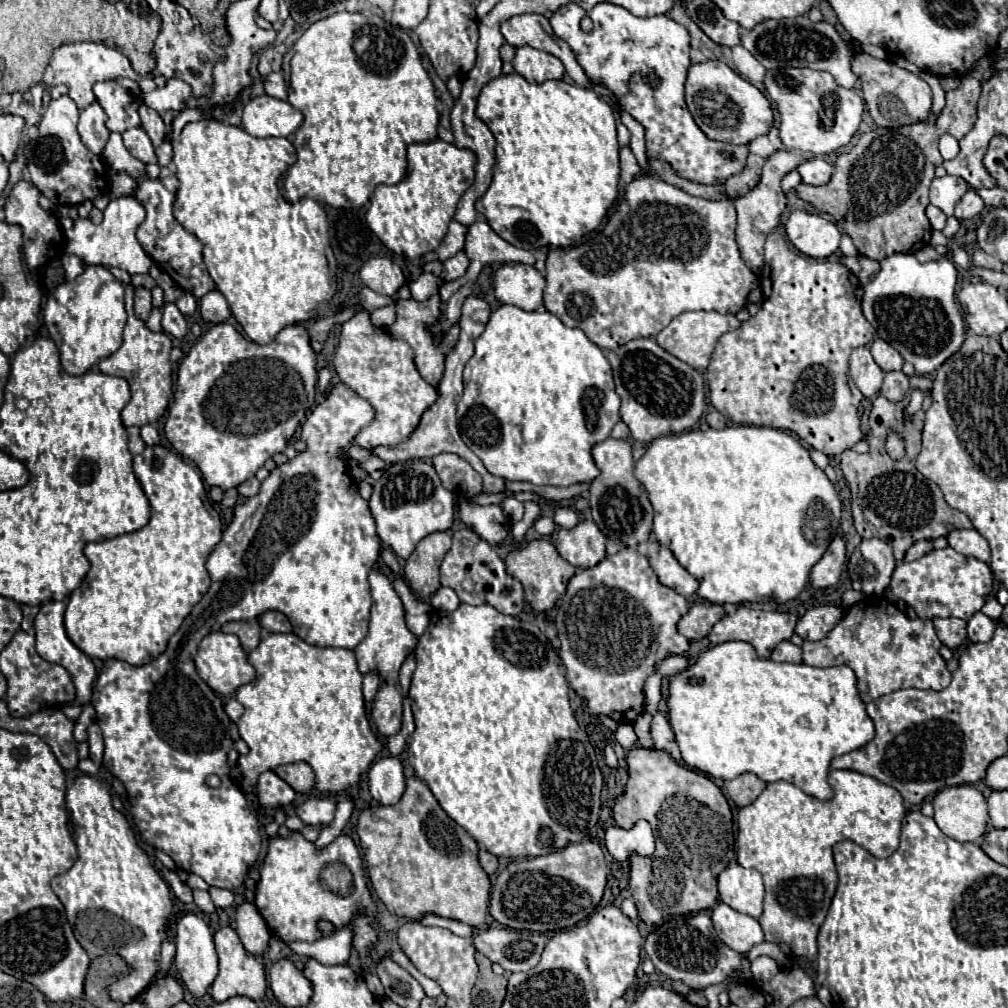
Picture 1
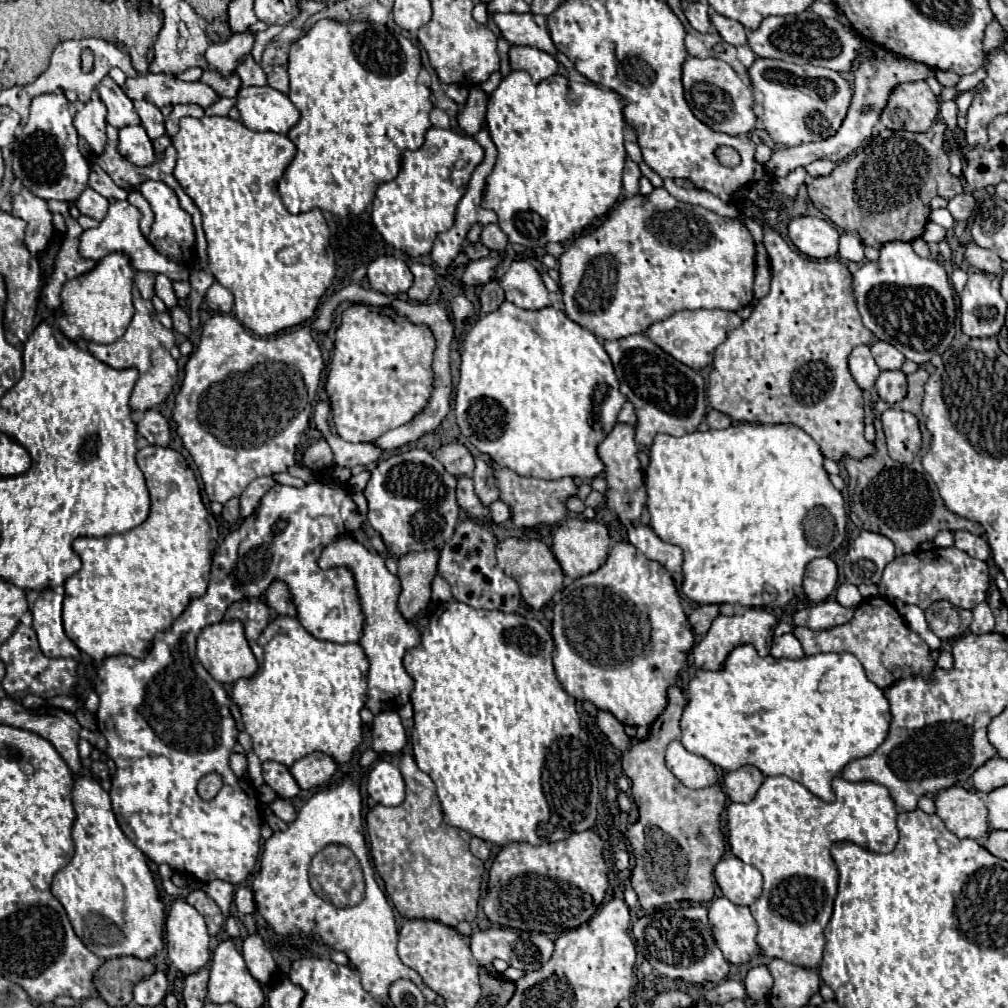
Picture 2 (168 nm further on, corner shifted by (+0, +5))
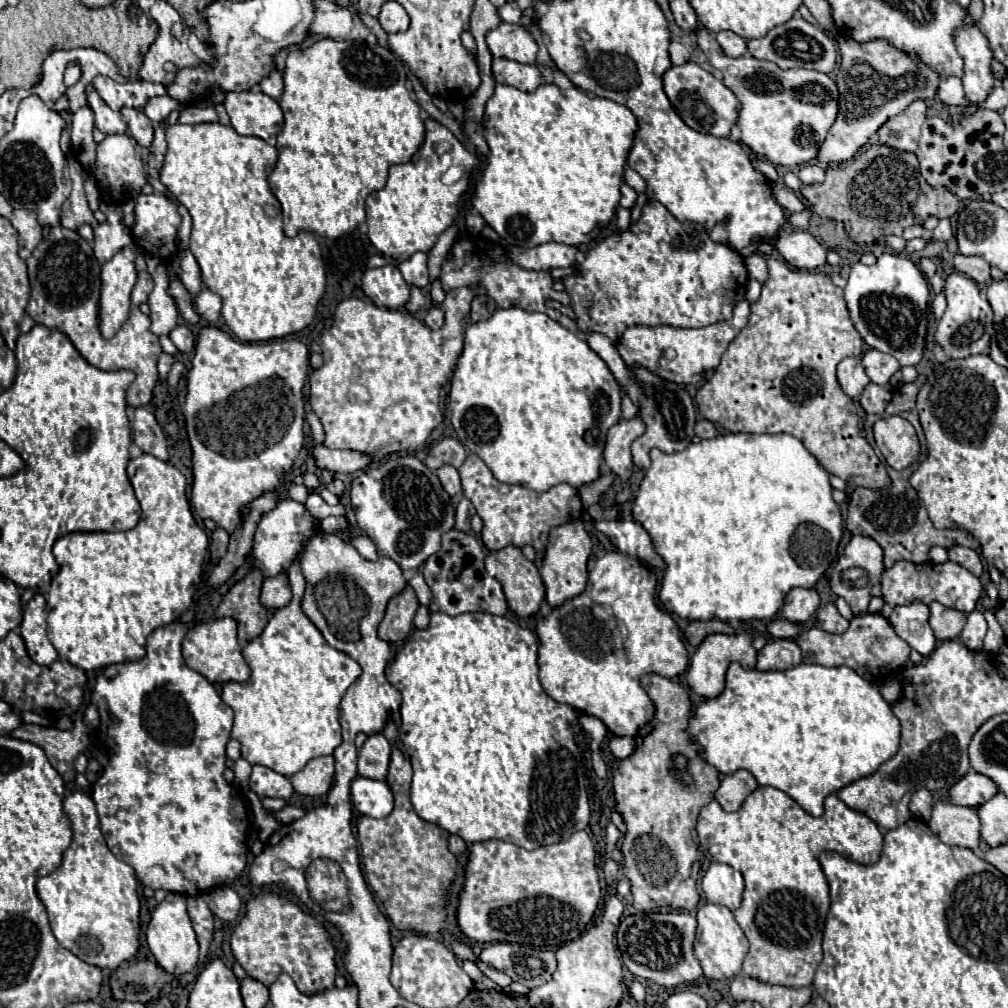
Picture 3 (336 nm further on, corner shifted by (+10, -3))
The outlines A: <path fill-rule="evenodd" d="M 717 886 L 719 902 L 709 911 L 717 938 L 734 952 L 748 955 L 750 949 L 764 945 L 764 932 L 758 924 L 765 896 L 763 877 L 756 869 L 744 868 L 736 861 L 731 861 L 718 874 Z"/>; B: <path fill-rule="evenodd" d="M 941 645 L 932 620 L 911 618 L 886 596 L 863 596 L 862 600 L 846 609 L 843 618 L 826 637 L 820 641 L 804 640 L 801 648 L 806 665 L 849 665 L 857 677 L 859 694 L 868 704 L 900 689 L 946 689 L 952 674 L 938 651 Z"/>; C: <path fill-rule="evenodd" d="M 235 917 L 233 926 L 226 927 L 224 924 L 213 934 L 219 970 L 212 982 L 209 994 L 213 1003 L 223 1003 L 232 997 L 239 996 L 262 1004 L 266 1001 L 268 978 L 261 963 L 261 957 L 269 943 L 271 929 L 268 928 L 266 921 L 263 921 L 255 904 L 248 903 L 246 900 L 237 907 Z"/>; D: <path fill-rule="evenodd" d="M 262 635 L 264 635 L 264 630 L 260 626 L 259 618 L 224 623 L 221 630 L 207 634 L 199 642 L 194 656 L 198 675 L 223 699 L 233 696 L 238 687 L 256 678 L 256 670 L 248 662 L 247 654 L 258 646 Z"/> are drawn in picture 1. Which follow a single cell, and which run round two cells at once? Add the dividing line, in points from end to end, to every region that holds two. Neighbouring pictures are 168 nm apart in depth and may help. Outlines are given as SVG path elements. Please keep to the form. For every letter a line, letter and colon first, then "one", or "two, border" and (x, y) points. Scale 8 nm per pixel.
A: two, border (719, 902), (723, 901), (735, 910), (749, 914), (757, 920)
B: one
C: two, border (233, 925), (243, 948), (252, 956), (260, 958)
D: two, border (220, 630), (232, 632), (239, 640), (246, 654)

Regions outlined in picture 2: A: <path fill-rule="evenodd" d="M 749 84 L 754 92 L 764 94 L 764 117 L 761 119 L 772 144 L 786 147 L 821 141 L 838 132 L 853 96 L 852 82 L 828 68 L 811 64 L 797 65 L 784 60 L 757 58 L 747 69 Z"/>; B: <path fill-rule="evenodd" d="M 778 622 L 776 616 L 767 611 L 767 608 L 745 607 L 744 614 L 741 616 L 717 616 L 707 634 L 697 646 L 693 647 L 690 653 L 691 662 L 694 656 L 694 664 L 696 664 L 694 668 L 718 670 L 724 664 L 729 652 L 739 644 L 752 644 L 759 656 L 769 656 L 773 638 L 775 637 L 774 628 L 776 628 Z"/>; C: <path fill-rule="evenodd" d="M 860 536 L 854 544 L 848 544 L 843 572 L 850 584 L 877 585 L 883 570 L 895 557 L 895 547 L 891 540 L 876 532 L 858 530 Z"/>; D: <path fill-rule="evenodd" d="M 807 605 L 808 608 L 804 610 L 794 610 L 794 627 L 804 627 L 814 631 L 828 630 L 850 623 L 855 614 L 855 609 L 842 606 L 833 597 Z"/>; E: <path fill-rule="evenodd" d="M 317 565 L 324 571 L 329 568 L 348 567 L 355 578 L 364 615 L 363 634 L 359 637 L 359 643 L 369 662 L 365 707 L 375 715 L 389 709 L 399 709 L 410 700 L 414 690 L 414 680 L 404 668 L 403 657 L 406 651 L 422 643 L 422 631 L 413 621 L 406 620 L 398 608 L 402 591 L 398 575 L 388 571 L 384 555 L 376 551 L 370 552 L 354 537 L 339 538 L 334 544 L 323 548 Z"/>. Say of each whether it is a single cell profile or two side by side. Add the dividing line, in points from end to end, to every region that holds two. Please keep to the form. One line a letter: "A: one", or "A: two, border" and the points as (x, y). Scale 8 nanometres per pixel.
A: one
B: one
C: one
D: one
E: one

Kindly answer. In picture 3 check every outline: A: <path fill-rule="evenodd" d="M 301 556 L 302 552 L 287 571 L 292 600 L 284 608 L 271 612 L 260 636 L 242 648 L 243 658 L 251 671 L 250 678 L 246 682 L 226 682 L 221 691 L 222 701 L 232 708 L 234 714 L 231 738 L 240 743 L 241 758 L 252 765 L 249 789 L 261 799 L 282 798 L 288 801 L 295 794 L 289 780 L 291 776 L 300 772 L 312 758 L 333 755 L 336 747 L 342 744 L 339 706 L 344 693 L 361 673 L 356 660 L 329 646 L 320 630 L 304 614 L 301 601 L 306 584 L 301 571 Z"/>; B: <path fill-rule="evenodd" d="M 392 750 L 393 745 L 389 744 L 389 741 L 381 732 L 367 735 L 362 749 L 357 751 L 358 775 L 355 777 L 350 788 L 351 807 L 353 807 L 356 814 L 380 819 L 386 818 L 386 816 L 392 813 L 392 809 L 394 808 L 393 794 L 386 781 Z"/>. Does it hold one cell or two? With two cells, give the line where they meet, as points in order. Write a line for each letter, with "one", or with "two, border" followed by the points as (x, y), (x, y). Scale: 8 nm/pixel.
A: two, border (252, 765), (265, 765), (282, 773), (288, 779)
B: two, border (358, 775), (372, 779), (385, 780)

